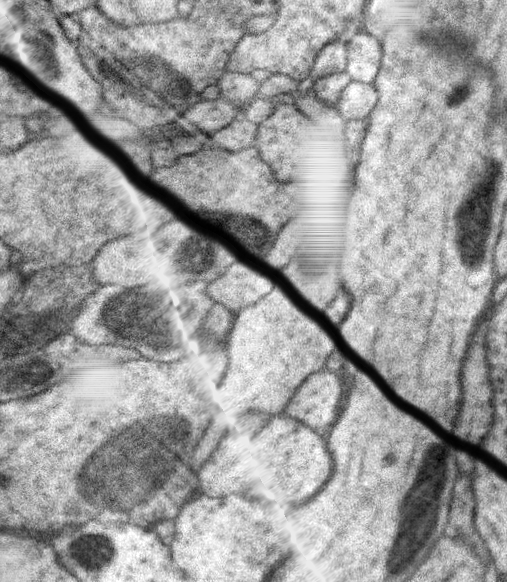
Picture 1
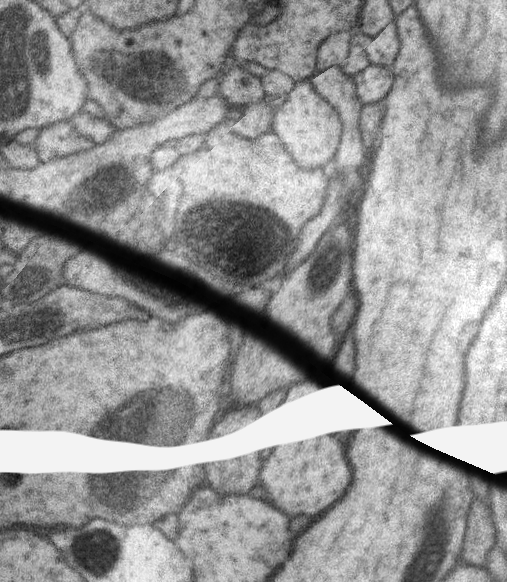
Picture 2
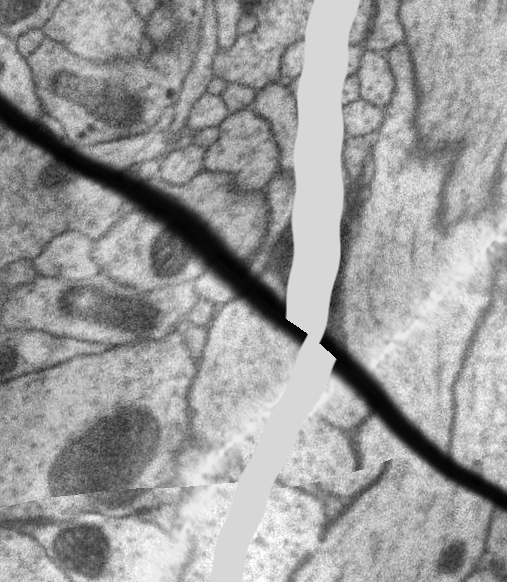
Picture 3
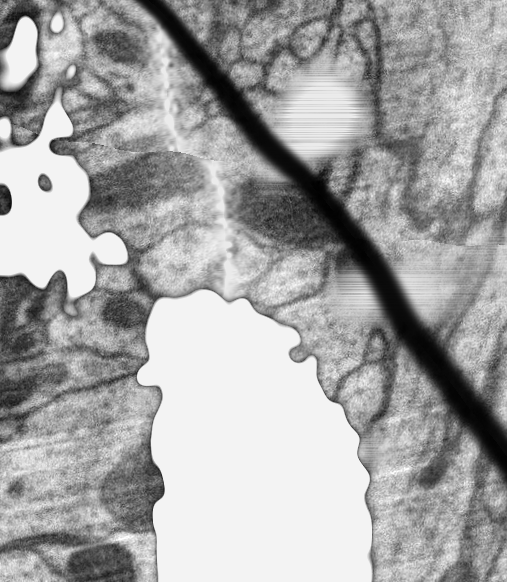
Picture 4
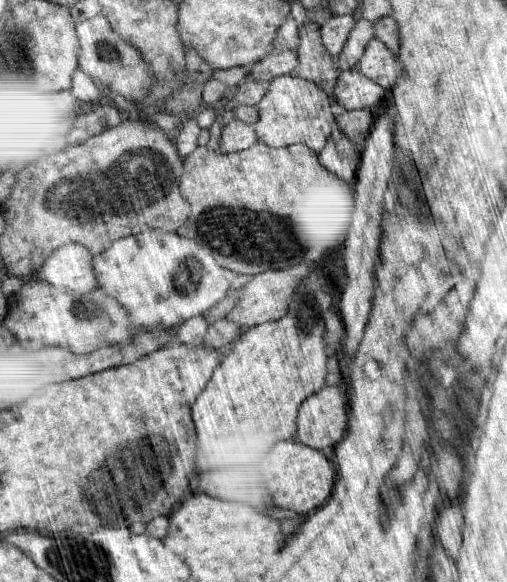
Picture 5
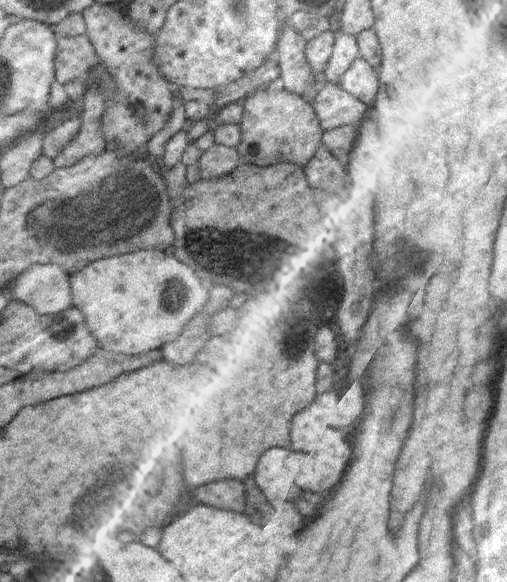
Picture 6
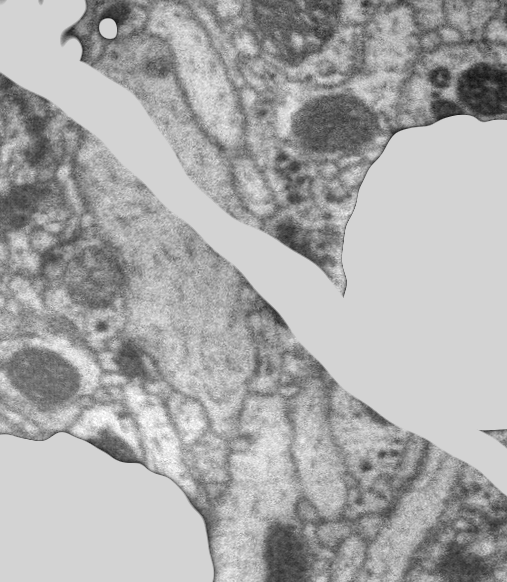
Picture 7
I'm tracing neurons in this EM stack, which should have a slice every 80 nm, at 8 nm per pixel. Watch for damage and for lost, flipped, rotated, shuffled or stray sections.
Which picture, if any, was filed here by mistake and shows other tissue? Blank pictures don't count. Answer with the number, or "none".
7

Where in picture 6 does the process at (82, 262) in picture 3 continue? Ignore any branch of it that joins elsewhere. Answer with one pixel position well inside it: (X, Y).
(46, 289)

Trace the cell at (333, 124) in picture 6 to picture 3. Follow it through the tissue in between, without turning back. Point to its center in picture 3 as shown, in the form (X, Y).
(361, 119)

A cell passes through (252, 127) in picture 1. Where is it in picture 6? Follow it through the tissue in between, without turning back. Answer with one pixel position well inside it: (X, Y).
(218, 161)

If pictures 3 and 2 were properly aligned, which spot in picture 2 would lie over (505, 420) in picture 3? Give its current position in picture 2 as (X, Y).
(506, 389)

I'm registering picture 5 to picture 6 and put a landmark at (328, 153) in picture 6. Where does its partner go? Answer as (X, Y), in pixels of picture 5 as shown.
(342, 133)

